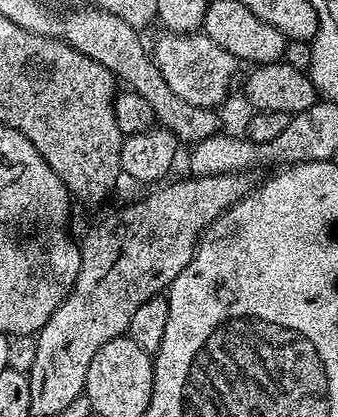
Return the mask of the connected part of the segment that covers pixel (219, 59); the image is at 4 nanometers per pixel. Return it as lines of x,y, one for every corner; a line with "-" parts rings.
163,33
163,36
153,47
153,58
157,69
161,71
166,84
177,97
191,105
219,109
231,91
231,82
235,79
237,60
225,49
221,49
209,37
202,33
189,35
173,35

